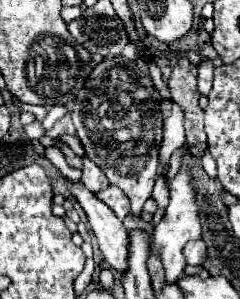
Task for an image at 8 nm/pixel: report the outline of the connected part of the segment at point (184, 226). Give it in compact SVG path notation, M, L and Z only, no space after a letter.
M182 165L178 175L170 181L170 205L166 207L166 213L164 213L162 221L156 225L154 235L152 235L154 249L162 255L168 283L178 281L178 277L182 275L182 271L186 267L186 261L182 255L184 245L190 239L200 239L200 205L196 203L196 191L190 183L192 183L192 171L188 165Z

